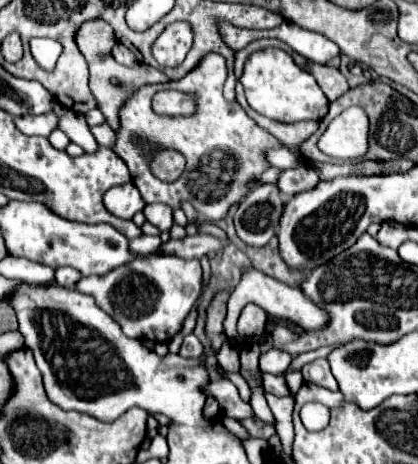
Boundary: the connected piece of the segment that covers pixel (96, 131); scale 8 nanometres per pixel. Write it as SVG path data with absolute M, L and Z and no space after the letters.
M105 123L105 125L97 125L97 127L91 127L91 133L93 133L93 137L97 139L97 143L99 143L99 145L105 145L107 149L111 149L111 147L113 147L115 131L113 131L113 129L109 129L109 125L107 125L107 123Z

